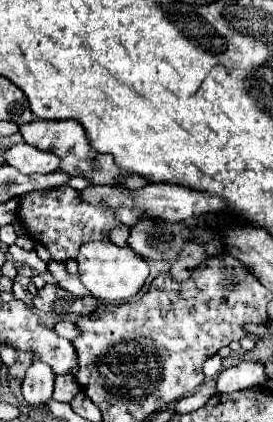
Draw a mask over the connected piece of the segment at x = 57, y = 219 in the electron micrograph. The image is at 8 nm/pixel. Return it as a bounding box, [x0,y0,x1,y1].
[17,186,119,262]

